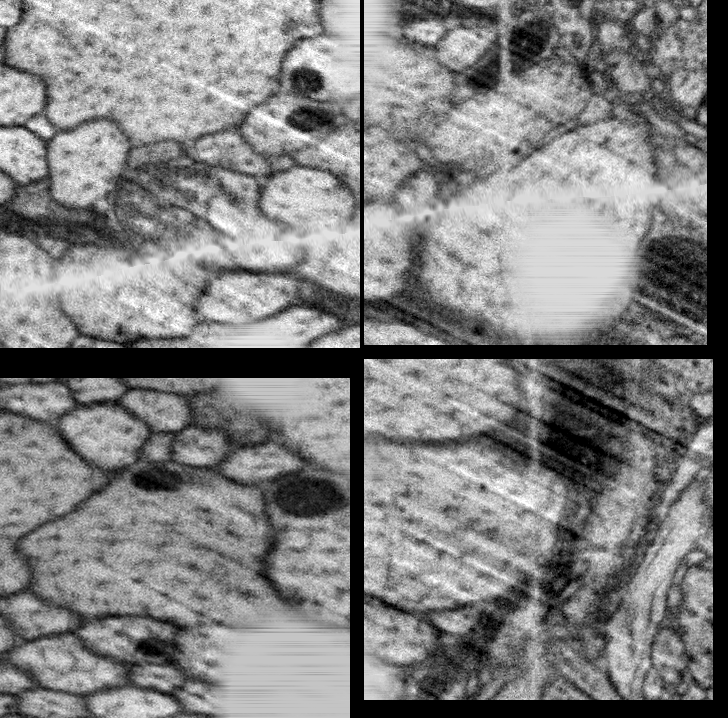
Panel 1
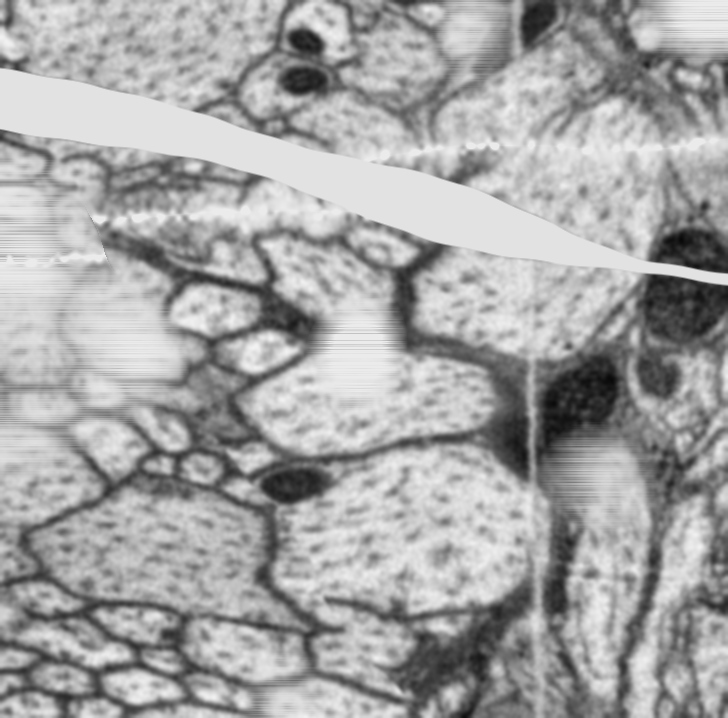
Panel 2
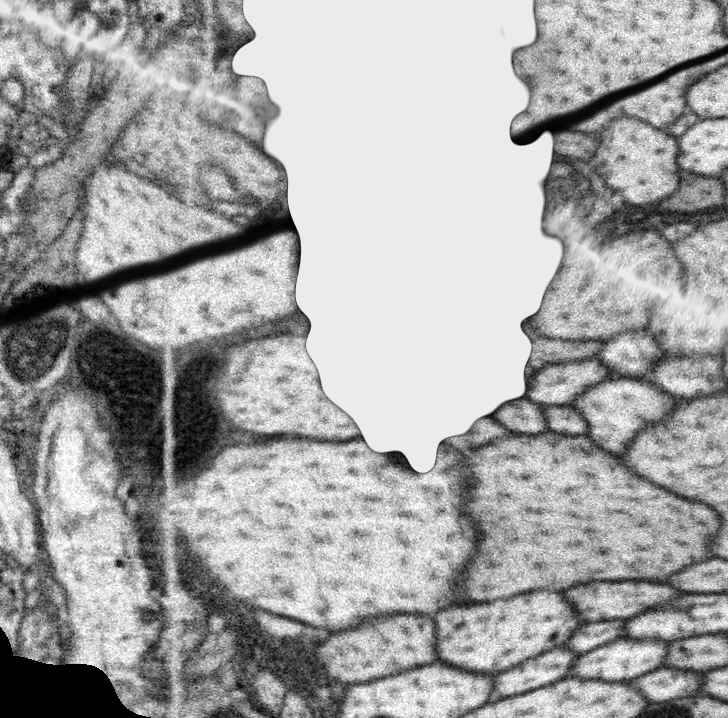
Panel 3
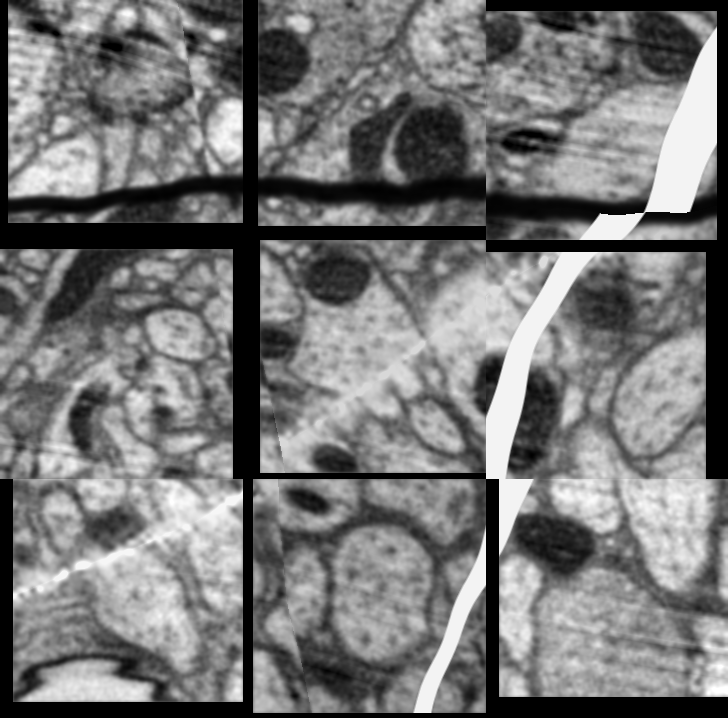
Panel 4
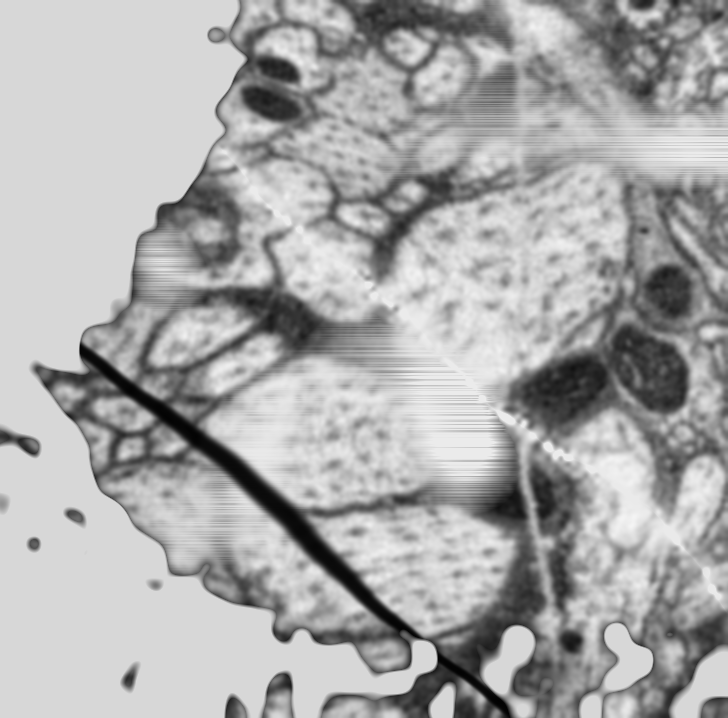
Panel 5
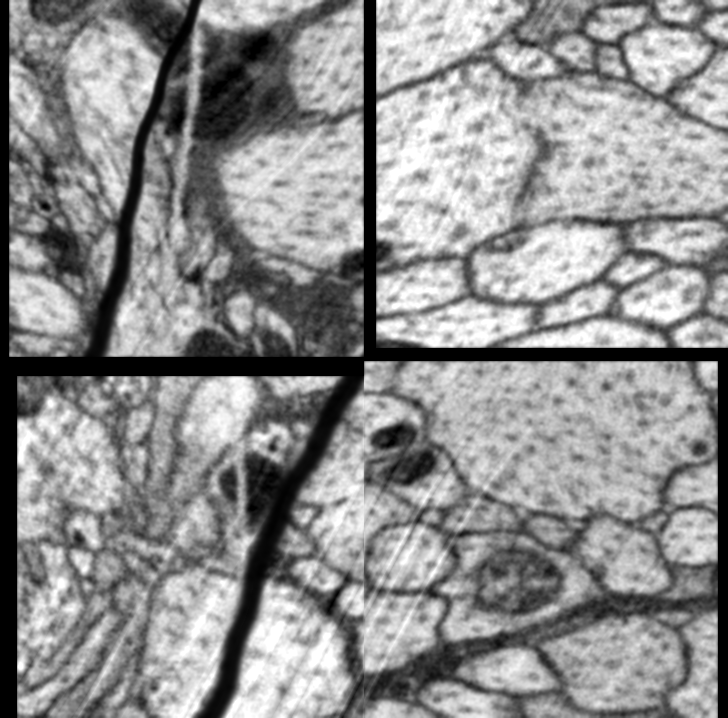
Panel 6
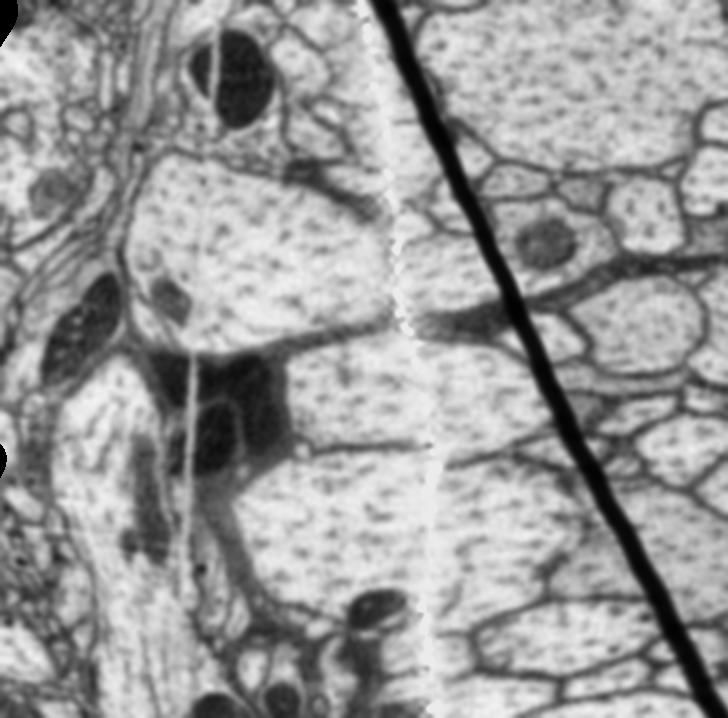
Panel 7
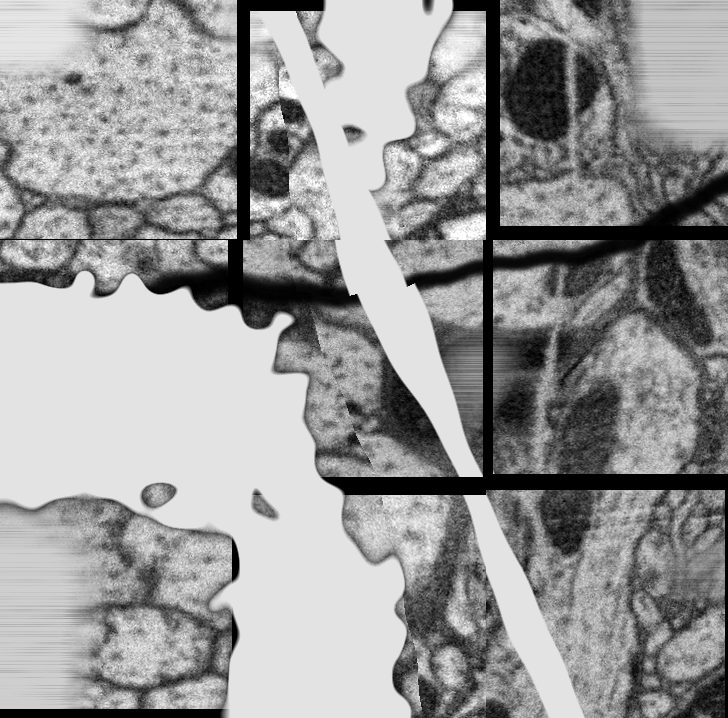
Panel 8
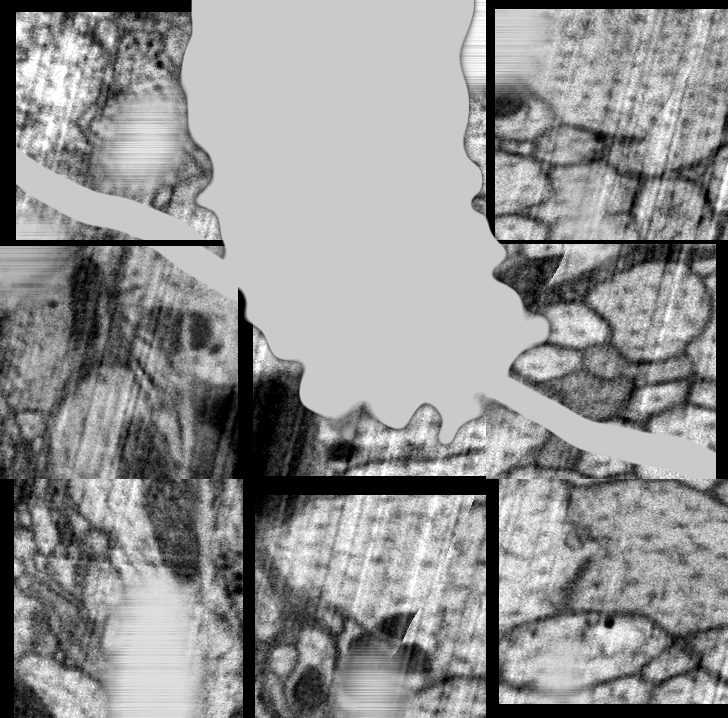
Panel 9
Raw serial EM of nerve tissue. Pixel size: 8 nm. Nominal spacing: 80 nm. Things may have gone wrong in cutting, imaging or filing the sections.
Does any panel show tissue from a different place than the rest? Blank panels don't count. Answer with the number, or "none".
4

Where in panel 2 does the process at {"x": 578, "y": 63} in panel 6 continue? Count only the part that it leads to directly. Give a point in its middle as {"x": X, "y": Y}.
{"x": 201, "y": 469}

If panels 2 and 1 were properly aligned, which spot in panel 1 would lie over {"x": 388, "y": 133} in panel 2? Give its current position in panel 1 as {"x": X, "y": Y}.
{"x": 376, "y": 152}

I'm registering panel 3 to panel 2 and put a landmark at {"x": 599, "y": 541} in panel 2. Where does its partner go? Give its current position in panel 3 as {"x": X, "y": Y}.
{"x": 96, "y": 520}

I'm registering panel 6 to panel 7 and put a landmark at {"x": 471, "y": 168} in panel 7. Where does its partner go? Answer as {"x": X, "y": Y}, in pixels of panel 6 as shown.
{"x": 452, "y": 497}

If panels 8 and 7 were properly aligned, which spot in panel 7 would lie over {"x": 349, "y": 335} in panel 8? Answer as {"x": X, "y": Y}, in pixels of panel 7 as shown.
{"x": 335, "y": 353}

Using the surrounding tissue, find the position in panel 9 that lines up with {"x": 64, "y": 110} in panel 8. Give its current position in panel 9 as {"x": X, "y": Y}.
{"x": 687, "y": 40}

